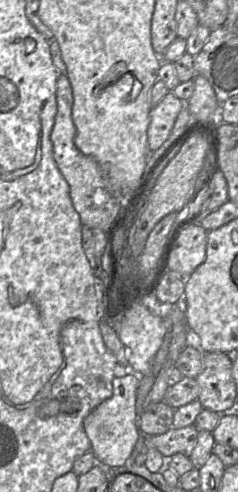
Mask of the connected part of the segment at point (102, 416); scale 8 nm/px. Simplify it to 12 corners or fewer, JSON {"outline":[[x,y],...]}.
{"outline":[[140,376],[114,377],[113,394],[83,421],[97,463],[119,470],[140,439]]}

